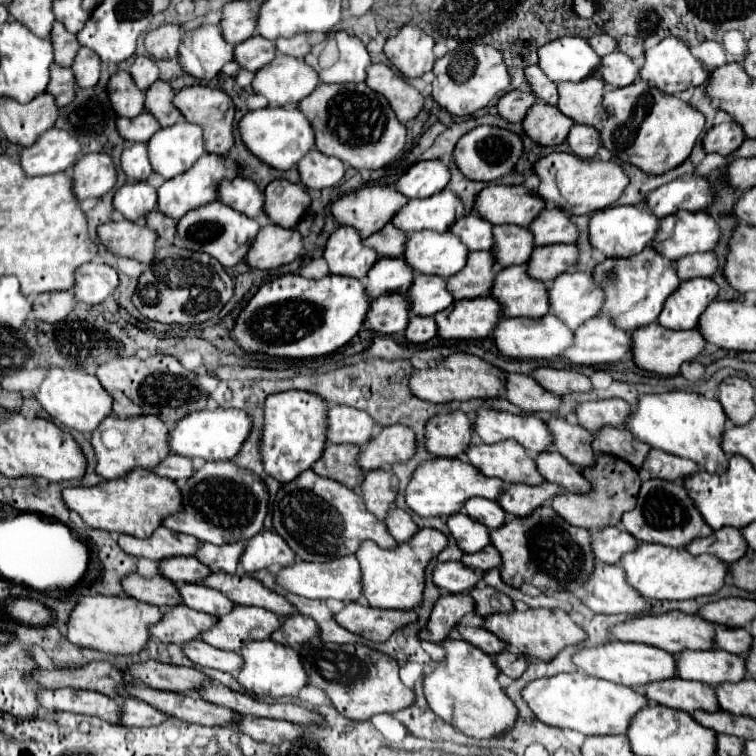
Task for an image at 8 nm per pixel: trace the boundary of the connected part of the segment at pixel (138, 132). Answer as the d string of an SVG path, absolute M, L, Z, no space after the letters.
M143 112L143 114L139 114L137 118L131 118L131 120L119 118L117 130L129 142L147 142L159 130L159 122L155 122L155 118L151 118L151 114Z

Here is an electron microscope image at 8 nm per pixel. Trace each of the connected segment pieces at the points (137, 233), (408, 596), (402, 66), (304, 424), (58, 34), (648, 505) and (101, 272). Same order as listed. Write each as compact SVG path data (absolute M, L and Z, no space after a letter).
M119 220L119 222L107 222L99 226L97 232L103 244L115 256L133 258L145 264L153 262L155 258L159 236L145 224L137 224L131 220Z
M431 528L417 530L417 534L413 534L411 540L401 542L395 548L379 548L371 540L365 540L355 552L355 558L361 564L361 586L365 600L373 608L395 608L395 610L415 608L423 596L425 566L445 546L447 546L447 536Z
M407 24L395 38L387 40L385 54L399 72L403 72L407 78L417 78L433 70L433 44L435 42L429 34L423 34L423 30L417 26Z
M301 390L279 392L265 400L259 452L263 468L269 476L285 484L297 478L303 470L309 470L313 466L313 462L321 456L325 448L325 432L327 432L325 412L327 406L319 396Z
M55 22L51 30L51 42L55 48L55 62L61 66L73 66L75 54L81 48L77 36L67 32L67 28L61 22Z
M647 480L641 486L637 506L623 514L621 526L641 542L657 542L663 546L687 546L691 540L709 536L713 530L705 524L691 498L683 490L683 484L669 480Z
M87 262L77 268L75 272L75 298L85 304L101 304L105 302L111 292L119 286L119 276L115 268L107 264Z

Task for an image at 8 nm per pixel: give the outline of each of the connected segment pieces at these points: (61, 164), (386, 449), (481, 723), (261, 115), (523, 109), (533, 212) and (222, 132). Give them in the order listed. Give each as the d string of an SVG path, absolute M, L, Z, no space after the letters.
M51 128L33 146L21 154L21 166L27 176L65 172L81 158L79 140L67 130Z
M393 424L381 428L367 444L363 444L359 452L359 468L375 470L375 468L389 468L393 462L409 460L415 452L415 434L403 426Z
M453 638L443 640L441 646L445 648L443 660L439 660L423 678L423 694L429 708L439 718L473 738L493 738L513 728L517 720L517 708L499 686L499 670L489 658L489 654L477 650L463 640Z
M269 106L247 112L239 122L239 130L245 146L265 164L277 170L289 170L297 166L303 154L307 154L315 146L315 132L307 122L307 116L297 106Z
M511 90L499 100L497 108L505 120L523 122L523 118L527 116L527 110L535 102L537 102L537 98L535 98L535 94L531 94L531 90Z
M491 184L479 192L475 208L493 224L517 224L527 228L545 208L545 200L525 186Z
M187 86L175 96L175 106L181 110L187 122L203 126L205 132L205 150L211 154L227 154L229 148L235 144L233 138L233 116L235 116L235 104L231 96L221 88L209 88L209 86Z

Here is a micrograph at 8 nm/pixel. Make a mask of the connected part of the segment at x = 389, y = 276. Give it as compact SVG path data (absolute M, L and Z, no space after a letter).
M379 258L367 274L367 292L373 300L385 292L407 292L413 280L415 270L407 268L403 258Z

